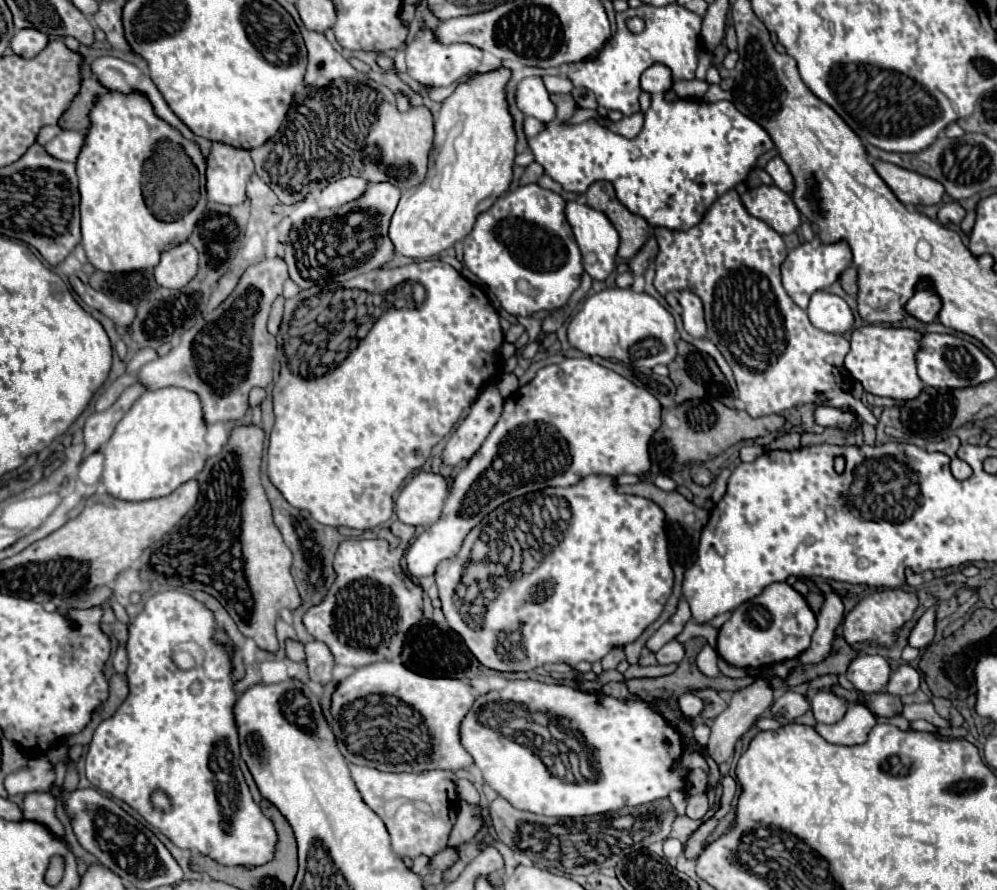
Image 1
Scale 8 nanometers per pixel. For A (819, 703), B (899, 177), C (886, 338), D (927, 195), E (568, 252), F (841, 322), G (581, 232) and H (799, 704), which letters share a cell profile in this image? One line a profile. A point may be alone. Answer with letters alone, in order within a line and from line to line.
A
B D
C
E
F
G
H

